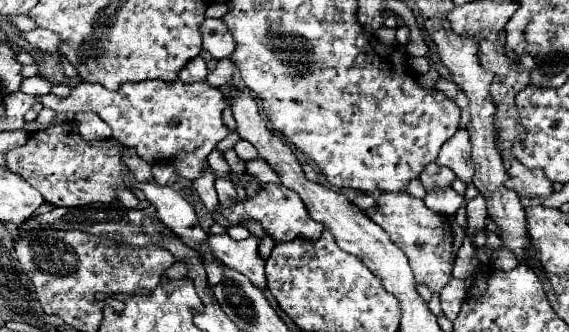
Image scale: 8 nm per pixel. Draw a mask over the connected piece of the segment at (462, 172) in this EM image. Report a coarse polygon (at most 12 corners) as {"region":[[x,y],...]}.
{"region":[[459,129],[435,159],[471,185],[473,163],[469,133]]}

